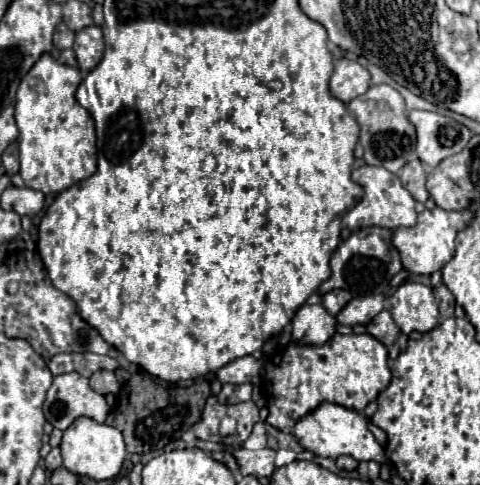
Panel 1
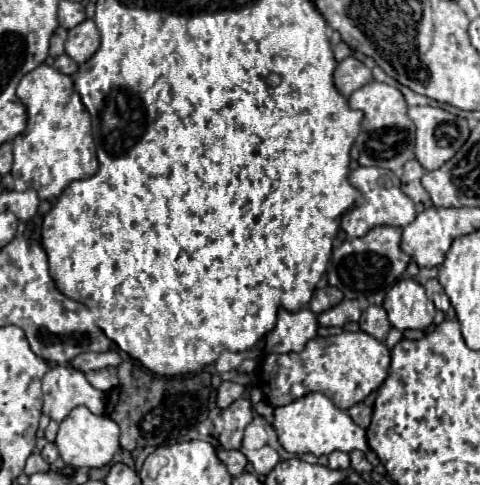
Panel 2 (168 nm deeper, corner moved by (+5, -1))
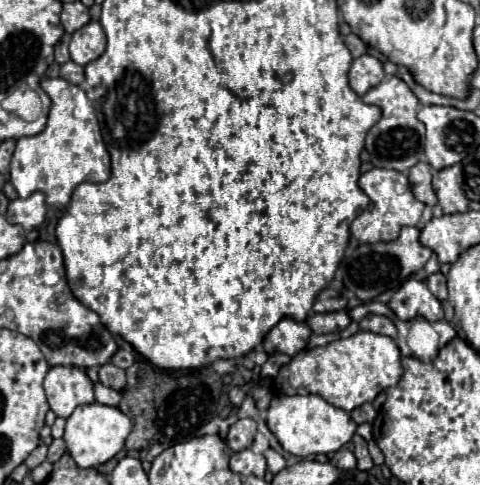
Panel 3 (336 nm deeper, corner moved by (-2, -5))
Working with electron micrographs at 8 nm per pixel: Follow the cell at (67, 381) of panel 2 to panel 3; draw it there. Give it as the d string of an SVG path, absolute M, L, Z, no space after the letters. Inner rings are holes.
M75 366L49 368L43 386L51 410L61 418L69 418L77 406L95 402L93 382L81 368Z

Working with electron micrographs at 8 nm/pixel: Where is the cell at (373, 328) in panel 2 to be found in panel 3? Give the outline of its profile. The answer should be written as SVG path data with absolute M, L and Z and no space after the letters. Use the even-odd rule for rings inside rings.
M367 314L365 318L359 320L359 326L361 326L363 330L377 332L377 334L385 334L385 336L389 336L389 338L395 338L395 336L397 336L397 328L395 328L395 324L393 324L387 316Z

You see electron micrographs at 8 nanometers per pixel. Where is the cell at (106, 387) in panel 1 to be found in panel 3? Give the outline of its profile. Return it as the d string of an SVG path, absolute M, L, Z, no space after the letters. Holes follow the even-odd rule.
M105 364L99 368L99 382L113 388L113 390L123 390L125 386L125 370L113 366L113 364Z

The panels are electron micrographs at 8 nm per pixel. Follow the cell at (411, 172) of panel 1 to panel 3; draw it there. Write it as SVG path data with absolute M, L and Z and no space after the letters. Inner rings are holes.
M427 162L415 164L411 168L411 172L409 172L409 182L411 182L415 198L421 200L427 206L437 204L437 196L435 196L433 188L431 188L431 176L433 176L433 170L431 170L431 166Z

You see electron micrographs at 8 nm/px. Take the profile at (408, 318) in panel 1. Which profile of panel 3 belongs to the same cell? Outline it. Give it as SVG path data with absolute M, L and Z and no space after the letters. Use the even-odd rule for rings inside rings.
M409 278L391 298L389 308L401 318L401 320L413 320L417 316L423 316L429 322L443 320L443 306L441 302L429 292L427 284L423 280Z

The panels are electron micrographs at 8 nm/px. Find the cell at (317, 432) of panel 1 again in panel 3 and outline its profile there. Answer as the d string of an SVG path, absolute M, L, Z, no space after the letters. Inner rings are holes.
M277 394L273 396L267 408L265 422L267 422L267 428L279 440L279 444L283 446L283 450L299 458L307 458L311 454L337 452L343 448L343 444L347 444L353 438L357 430L357 424L351 420L351 416L345 410L329 404L317 394L307 394L307 396Z

